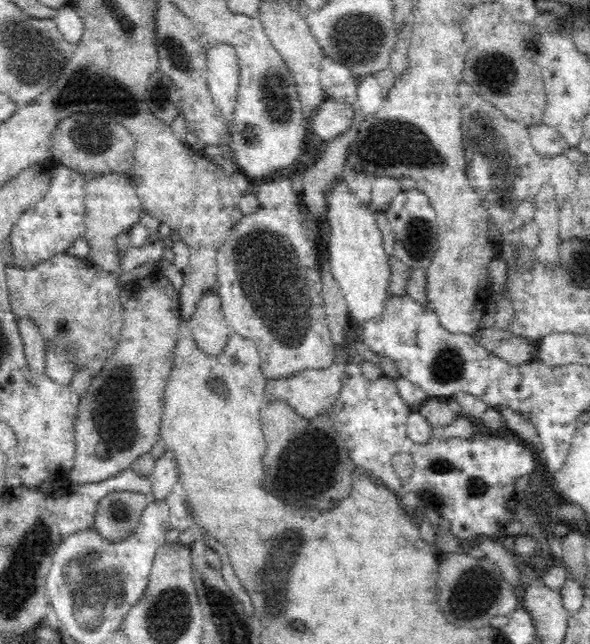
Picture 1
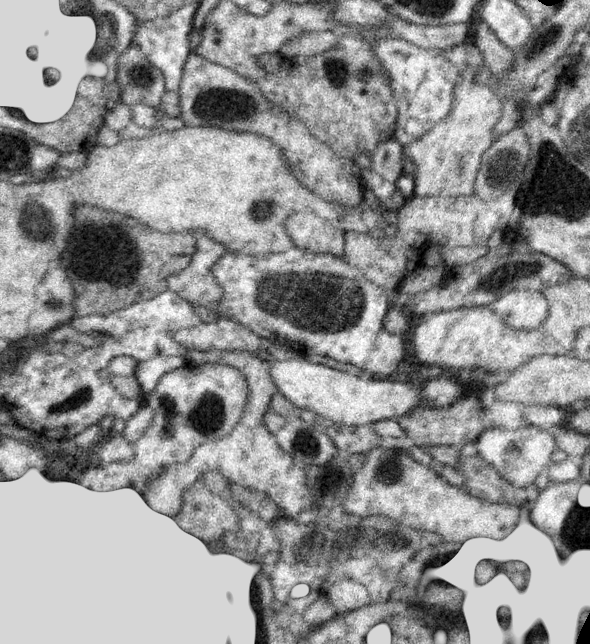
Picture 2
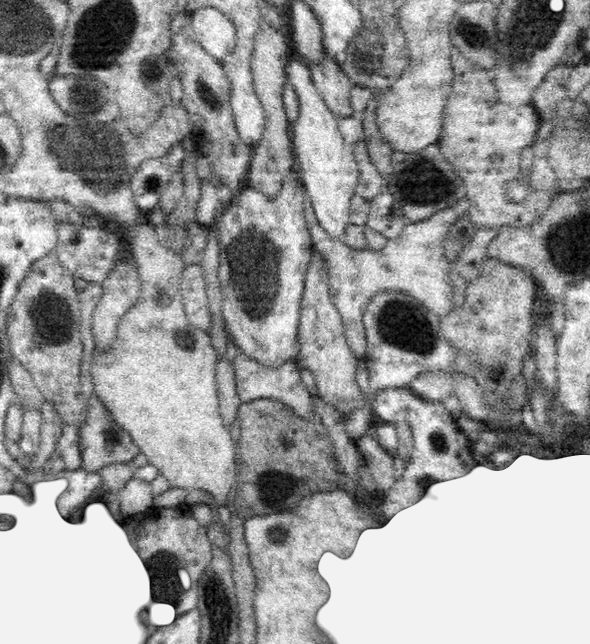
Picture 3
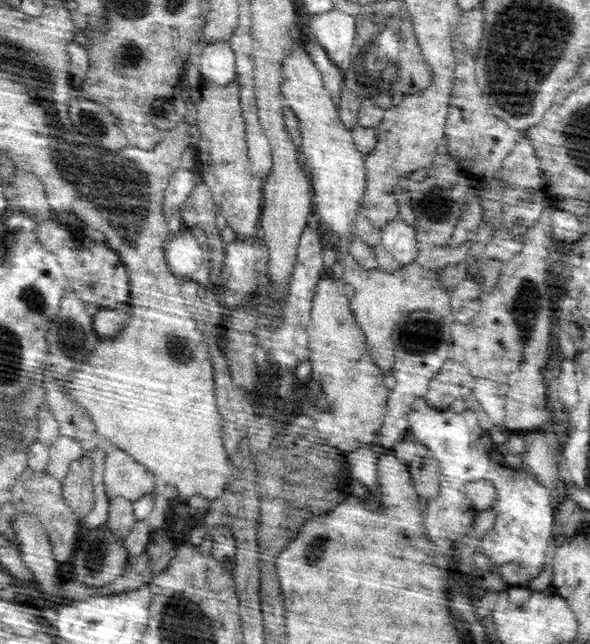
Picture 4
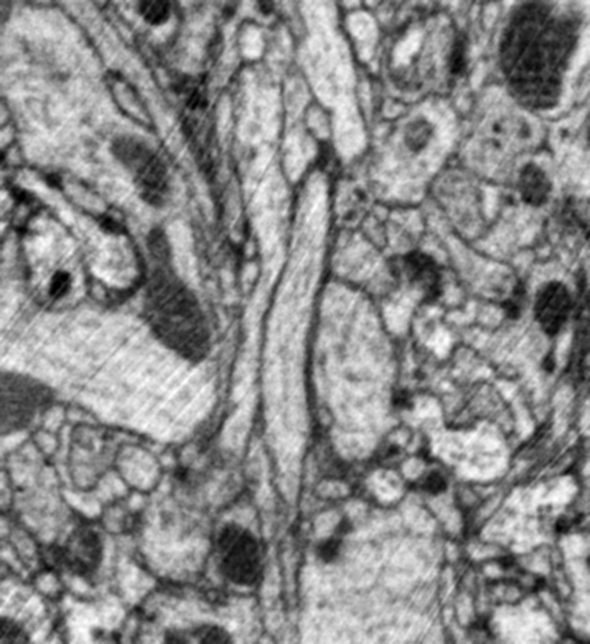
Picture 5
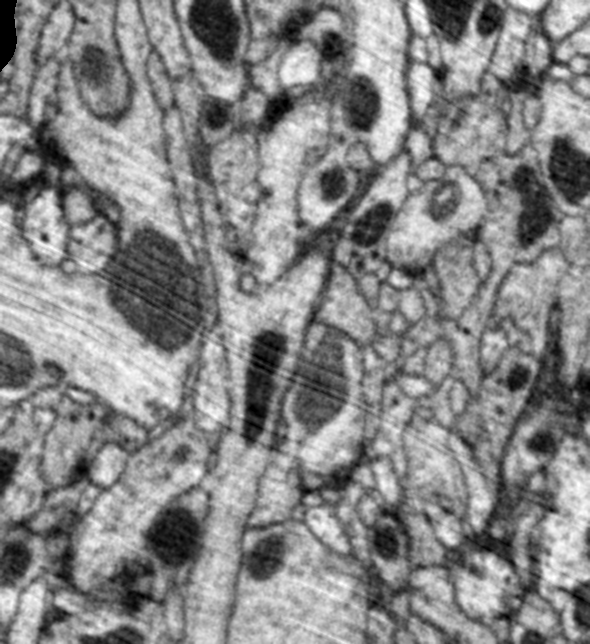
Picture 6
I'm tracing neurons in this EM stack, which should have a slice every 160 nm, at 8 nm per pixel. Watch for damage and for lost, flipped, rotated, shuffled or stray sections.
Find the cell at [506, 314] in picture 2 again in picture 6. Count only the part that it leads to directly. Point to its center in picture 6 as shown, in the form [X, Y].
[301, 68]

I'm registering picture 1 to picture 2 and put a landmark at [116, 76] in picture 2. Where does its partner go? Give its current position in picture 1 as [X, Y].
[124, 543]

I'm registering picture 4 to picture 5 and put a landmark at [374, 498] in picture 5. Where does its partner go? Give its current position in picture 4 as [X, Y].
[364, 494]

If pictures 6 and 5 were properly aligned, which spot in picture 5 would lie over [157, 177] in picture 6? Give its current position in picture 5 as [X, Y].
[153, 186]

